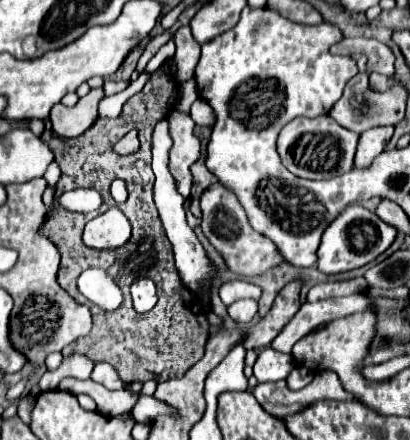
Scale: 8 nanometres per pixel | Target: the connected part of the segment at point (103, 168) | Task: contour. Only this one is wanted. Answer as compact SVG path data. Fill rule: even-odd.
M157 70L151 76L151 80L143 86L143 90L125 102L119 118L97 118L95 124L77 138L63 140L61 136L55 136L49 130L45 130L41 136L41 140L51 148L51 152L55 154L55 160L61 166L61 178L55 186L55 198L61 196L63 190L95 188L103 196L103 204L97 210L97 214L105 212L111 206L119 206L121 212L131 222L131 228L133 228L131 238L115 250L95 250L83 244L83 238L81 238L83 228L89 222L89 218L93 218L89 214L67 214L59 208L57 214L47 216L39 228L39 234L51 238L61 252L61 270L59 270L57 282L75 300L89 306L93 314L93 330L87 336L75 340L75 344L67 346L63 350L63 356L71 356L75 352L75 354L87 356L95 364L109 362L125 382L147 382L151 378L157 378L159 382L163 382L171 378L181 378L203 356L207 336L211 334L211 326L205 316L207 312L201 308L197 298L191 296L191 290L187 290L181 284L181 278L173 260L173 248L165 236L165 230L157 216L157 208L153 204L155 176L151 170L151 134L153 134L155 122L165 118L173 110L177 92L179 92L177 82L169 74L163 74L161 70ZM131 128L139 130L141 148L135 154L119 156L113 150L113 144L117 142L117 138L123 138ZM115 178L123 178L127 184L129 198L125 204L117 204L109 194L109 186ZM87 268L103 268L109 276L117 280L123 292L123 302L117 310L113 312L103 310L77 290L77 278ZM137 278L151 278L157 286L159 302L151 312L145 312L145 314L135 312L131 302L129 288Z

